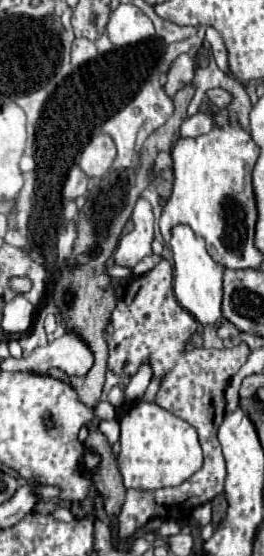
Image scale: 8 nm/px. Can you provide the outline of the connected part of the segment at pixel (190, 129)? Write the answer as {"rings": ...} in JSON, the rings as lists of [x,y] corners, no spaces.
{"rings":[[[196,113],[194,117],[188,117],[188,119],[182,123],[180,133],[182,133],[182,137],[198,137],[198,135],[208,133],[212,127],[214,127],[212,115]]]}

